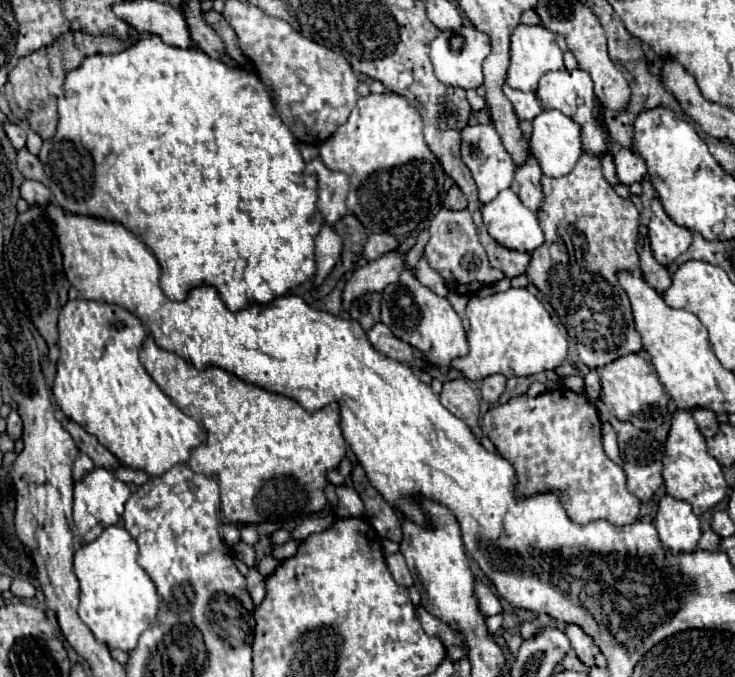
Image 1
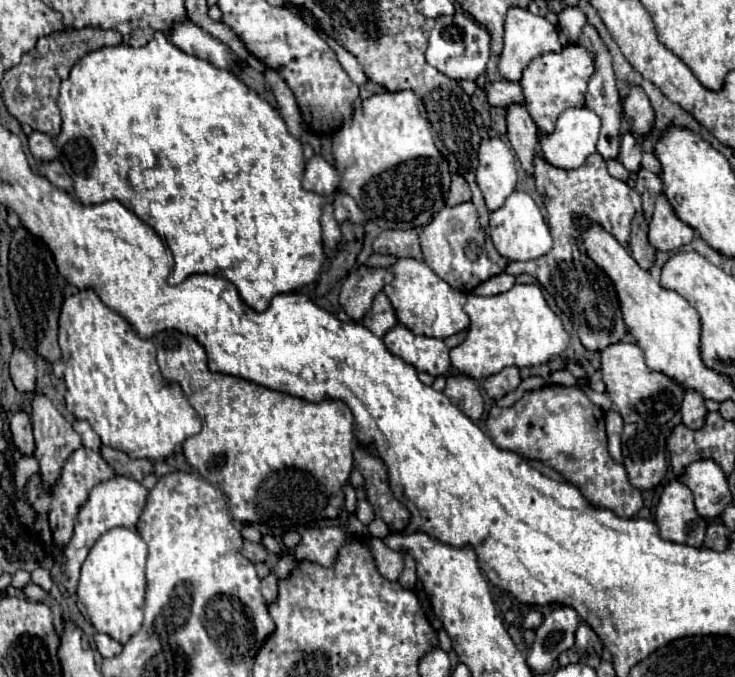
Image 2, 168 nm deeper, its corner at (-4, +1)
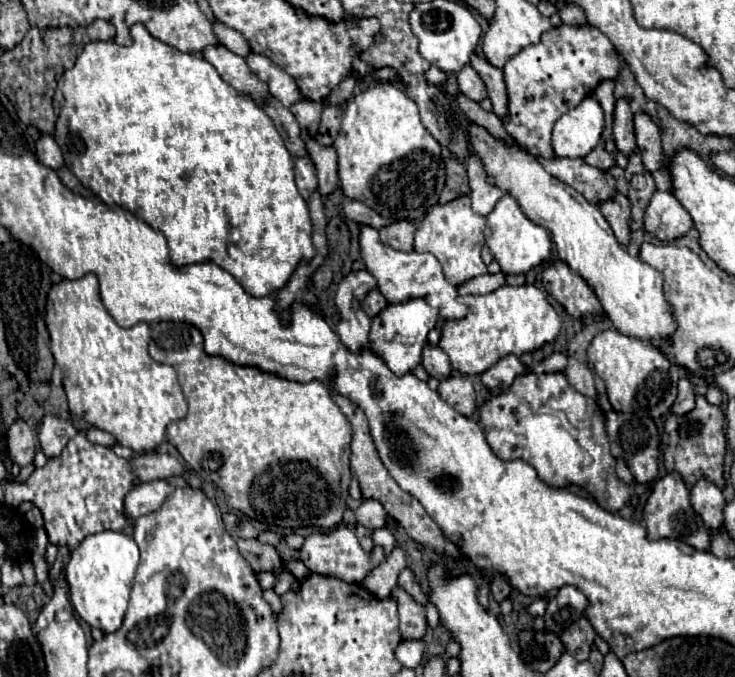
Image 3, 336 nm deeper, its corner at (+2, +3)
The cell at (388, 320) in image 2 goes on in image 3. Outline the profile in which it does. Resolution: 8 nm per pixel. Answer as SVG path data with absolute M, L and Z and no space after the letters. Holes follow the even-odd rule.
M372 290L372 292L364 298L364 302L362 302L362 308L364 308L364 312L368 314L368 318L376 318L386 306L388 306L388 302L386 302L386 298L380 294L380 290Z

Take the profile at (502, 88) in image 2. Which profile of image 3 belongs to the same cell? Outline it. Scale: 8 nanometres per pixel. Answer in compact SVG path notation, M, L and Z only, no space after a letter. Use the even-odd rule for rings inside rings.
M470 64L464 66L464 68L458 72L458 86L460 86L460 92L462 92L464 96L468 96L470 100L482 102L482 100L488 96L482 78L478 76L478 72L476 72Z

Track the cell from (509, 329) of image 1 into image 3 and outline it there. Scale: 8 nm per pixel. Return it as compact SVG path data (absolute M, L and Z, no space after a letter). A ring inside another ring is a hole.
M532 284L502 286L484 296L460 296L458 300L468 306L468 314L462 320L444 322L438 346L448 354L452 368L466 376L486 372L508 354L522 356L540 350L560 334L560 316Z

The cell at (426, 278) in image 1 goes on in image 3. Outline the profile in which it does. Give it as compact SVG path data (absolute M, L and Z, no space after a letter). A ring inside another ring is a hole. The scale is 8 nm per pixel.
M406 220L394 222L390 226L380 228L380 242L388 244L394 250L410 252L412 242L414 242L414 232L416 232L416 228L410 222L406 222Z

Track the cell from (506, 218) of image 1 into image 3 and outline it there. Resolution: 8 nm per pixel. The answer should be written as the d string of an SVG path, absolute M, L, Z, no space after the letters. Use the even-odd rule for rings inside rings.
M504 194L500 198L500 202L496 204L496 208L486 216L486 220L488 220L486 230L484 230L486 244L492 252L492 256L498 260L504 274L522 274L522 272L528 272L534 266L540 266L540 264L548 262L550 252L552 252L552 242L550 242L548 230L534 224L520 210L514 196Z

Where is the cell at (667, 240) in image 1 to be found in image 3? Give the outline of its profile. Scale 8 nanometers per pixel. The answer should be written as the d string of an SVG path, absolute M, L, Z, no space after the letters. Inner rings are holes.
M656 190L644 214L644 230L652 234L656 240L666 242L682 238L690 228L692 218L674 198L674 194L668 190Z

